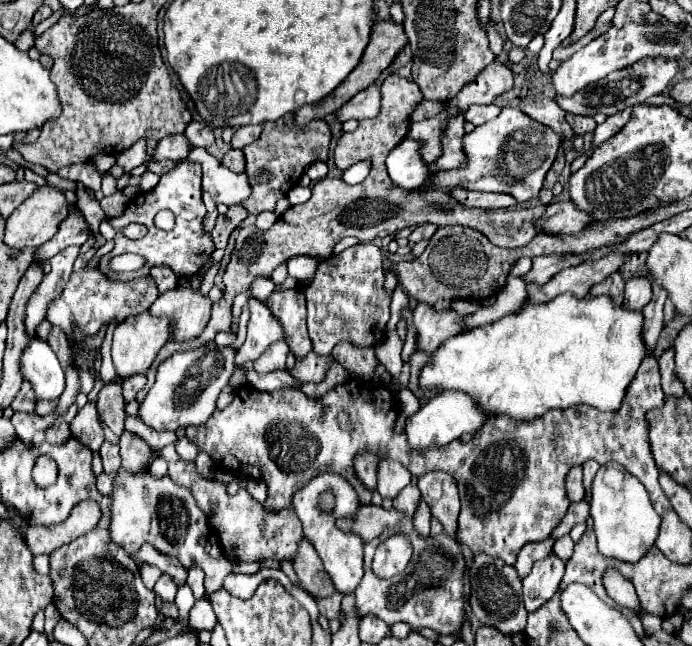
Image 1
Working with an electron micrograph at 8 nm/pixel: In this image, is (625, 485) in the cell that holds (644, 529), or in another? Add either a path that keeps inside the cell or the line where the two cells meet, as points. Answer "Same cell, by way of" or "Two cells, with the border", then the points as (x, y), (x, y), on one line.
Same cell, by way of (634, 508)

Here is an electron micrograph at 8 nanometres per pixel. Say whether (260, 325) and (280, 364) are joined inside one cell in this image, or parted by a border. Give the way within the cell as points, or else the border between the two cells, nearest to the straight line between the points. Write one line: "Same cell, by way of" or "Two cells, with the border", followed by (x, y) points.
Two cells, with the border (254, 361), (256, 361), (272, 344), (275, 344), (280, 340), (284, 340)

